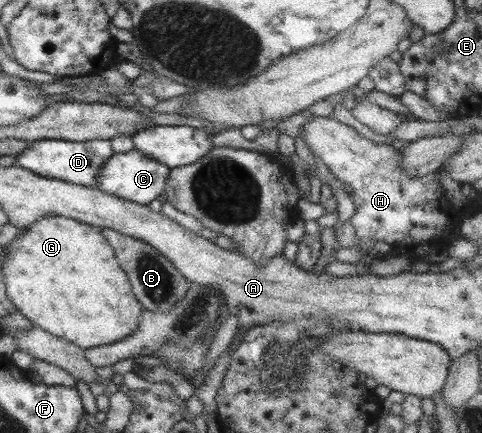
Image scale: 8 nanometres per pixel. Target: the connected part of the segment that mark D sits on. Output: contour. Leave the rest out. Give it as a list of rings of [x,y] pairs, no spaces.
[[[39,139],[31,142],[31,146],[17,156],[16,166],[33,171],[39,176],[59,179],[74,185],[94,186],[104,164],[114,155],[114,148],[109,139],[93,139],[90,141],[61,139]]]

